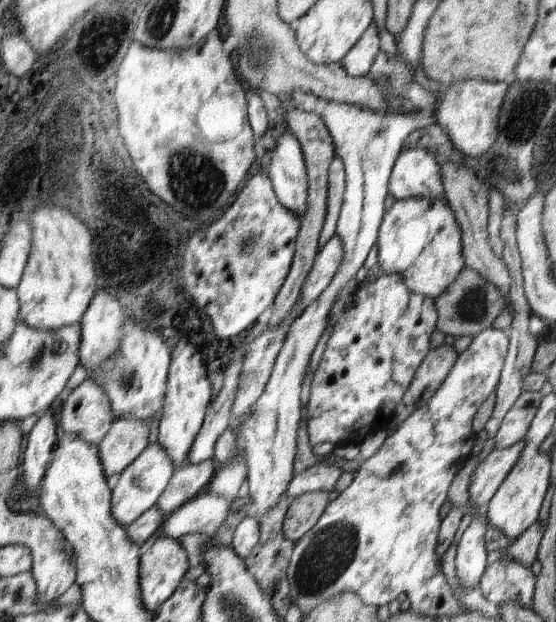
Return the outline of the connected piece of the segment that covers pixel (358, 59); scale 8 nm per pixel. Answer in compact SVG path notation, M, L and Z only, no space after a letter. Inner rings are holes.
M372 21L366 32L356 41L354 47L340 61L346 75L358 77L370 74L371 66L380 51L380 38L377 26Z

